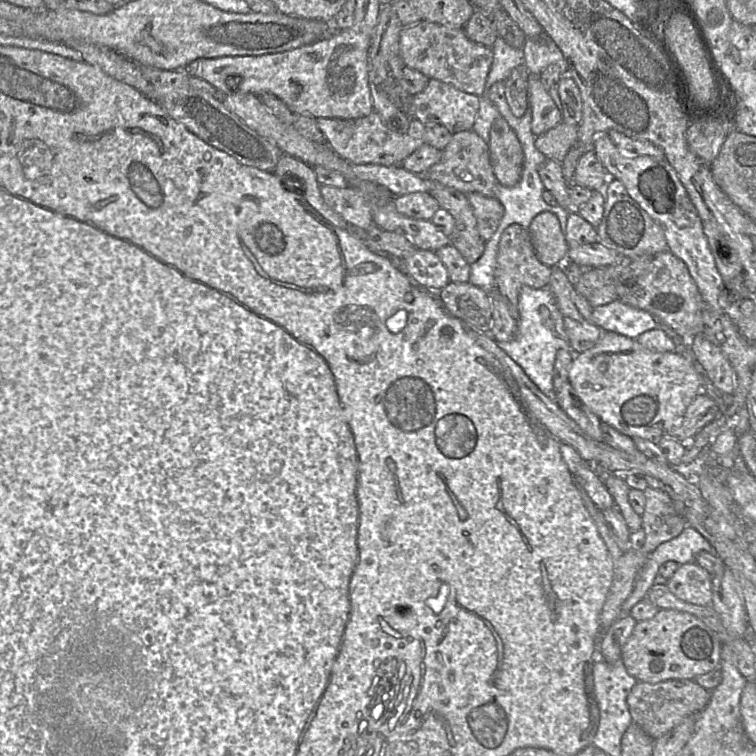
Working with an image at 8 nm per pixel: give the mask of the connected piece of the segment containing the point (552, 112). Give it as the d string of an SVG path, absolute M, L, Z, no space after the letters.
M529 74L528 103L532 110L531 130L535 136L562 122L562 113L541 83L539 75Z

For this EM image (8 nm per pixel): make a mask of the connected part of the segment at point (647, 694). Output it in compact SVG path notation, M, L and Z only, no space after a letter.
M670 679L659 683L638 681L627 696L632 722L651 738L657 739L677 726L686 717L699 714L708 704L711 692L694 680Z

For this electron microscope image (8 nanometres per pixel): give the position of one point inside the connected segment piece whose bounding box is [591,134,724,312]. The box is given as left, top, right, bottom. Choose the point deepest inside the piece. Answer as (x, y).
(654, 184)

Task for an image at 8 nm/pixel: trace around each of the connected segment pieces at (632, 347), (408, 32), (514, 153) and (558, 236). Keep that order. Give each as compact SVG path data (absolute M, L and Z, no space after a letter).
M604 331L601 338L592 348L575 354L568 370L568 381L571 383L576 395L595 415L599 417L601 422L611 425L631 438L639 437L651 441L657 441L659 437L664 435L681 420L689 404L703 391L704 379L705 376L695 363L691 350L688 349L687 353L677 351L656 352L643 347L636 339L631 339L610 331Z
M420 21L403 28L399 46L405 67L417 70L429 79L450 84L460 91L479 97L485 94L493 52L490 47L469 40L463 28Z
M503 117L492 124L488 147L497 183L515 186L521 178L524 154L515 132Z
M542 212L535 216L528 228L537 258L549 267L561 266L569 246L557 216Z

